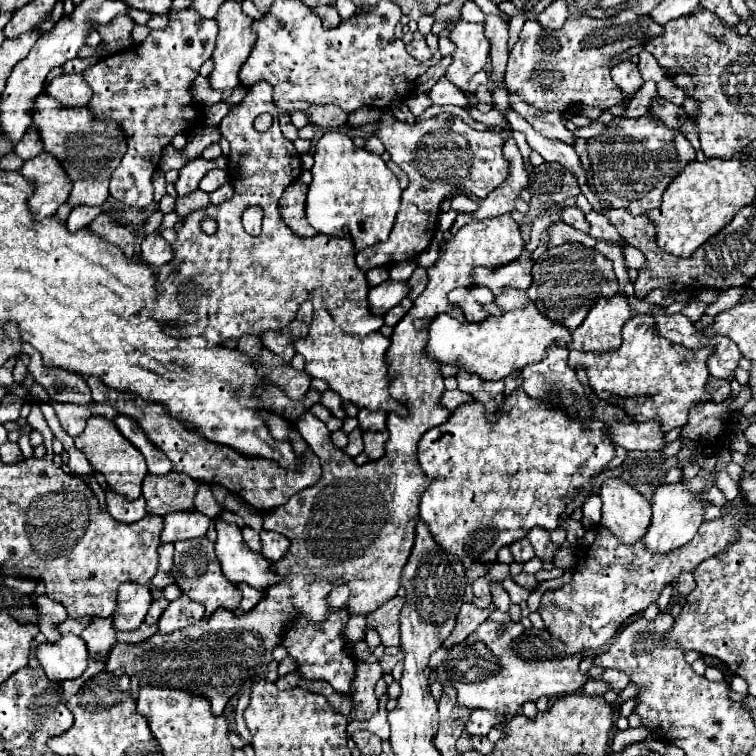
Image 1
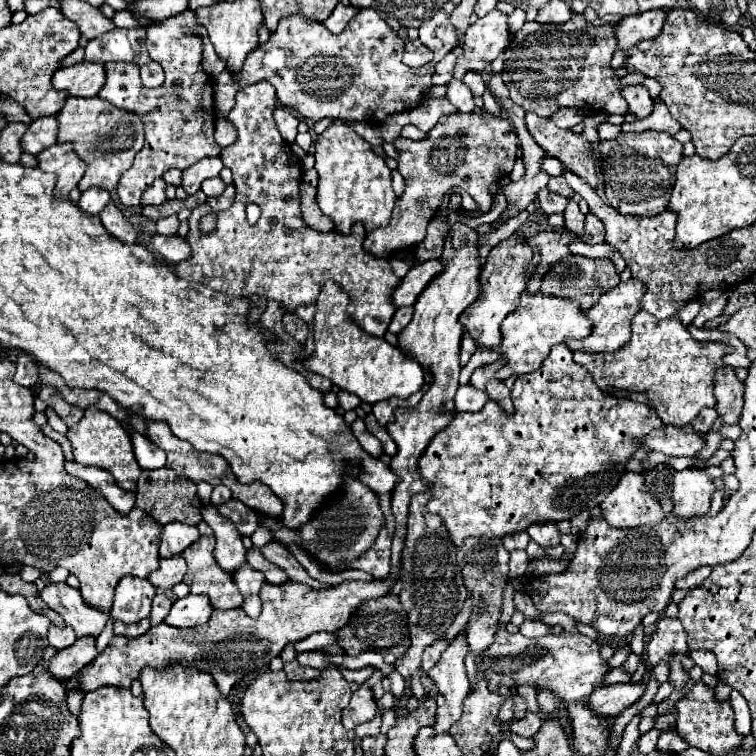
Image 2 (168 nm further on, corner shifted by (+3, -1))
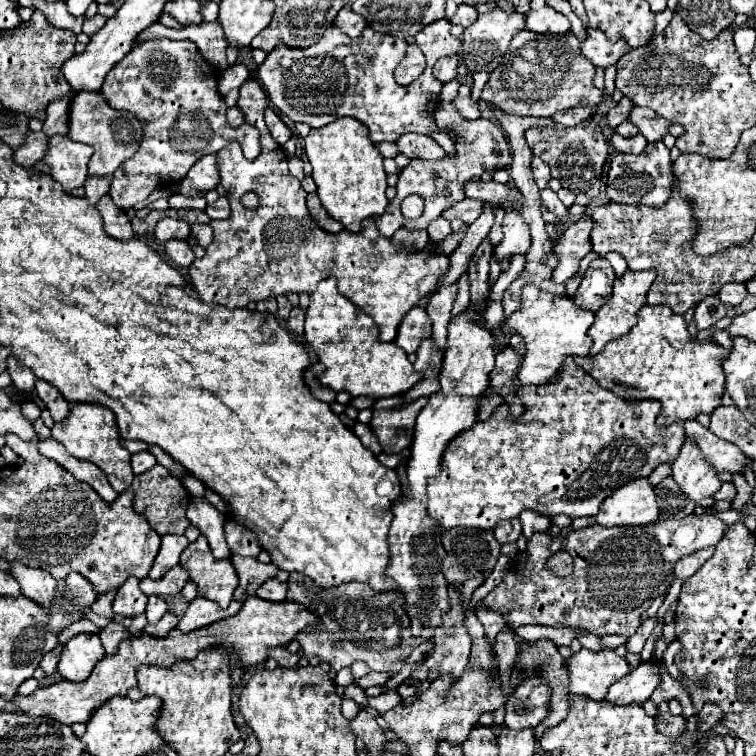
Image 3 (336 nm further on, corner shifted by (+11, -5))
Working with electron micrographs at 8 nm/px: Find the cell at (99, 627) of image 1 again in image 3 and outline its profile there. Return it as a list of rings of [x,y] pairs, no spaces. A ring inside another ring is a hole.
[[[11,563],[11,573],[21,585],[21,593],[41,605],[43,609],[51,609],[55,591],[57,591],[57,581],[49,575],[49,571],[41,569],[31,569],[25,567],[23,563]]]

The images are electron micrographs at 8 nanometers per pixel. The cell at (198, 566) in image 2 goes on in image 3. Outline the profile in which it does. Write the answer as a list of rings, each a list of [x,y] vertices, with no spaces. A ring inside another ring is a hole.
[[[201,535],[181,555],[181,567],[189,573],[189,581],[197,585],[197,595],[215,601],[227,609],[237,587],[237,573],[229,559],[215,559],[207,539]]]

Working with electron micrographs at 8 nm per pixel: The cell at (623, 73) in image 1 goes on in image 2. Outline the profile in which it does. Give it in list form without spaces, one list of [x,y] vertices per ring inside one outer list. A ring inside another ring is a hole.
[[[641,85],[623,87],[621,95],[629,103],[629,113],[631,115],[635,115],[637,119],[645,119],[645,117],[651,115],[651,111],[653,111],[653,99],[649,97],[645,87],[641,87]]]

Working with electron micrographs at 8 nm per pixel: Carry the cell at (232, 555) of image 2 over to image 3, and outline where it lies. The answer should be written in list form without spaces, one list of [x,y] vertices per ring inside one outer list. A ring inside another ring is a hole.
[[[191,499],[191,505],[187,509],[187,519],[201,529],[217,559],[229,559],[231,551],[223,535],[223,523],[225,523],[223,513],[219,513],[207,499]]]

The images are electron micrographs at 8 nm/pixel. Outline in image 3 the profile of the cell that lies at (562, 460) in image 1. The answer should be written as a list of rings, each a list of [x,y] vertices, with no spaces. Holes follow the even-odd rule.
[[[565,357],[563,367],[559,369],[555,381],[551,383],[543,383],[543,385],[533,385],[531,394],[524,392],[523,387],[517,390],[517,396],[521,399],[525,411],[521,417],[513,419],[507,411],[507,407],[497,407],[493,411],[493,415],[487,421],[477,421],[473,427],[469,427],[469,431],[461,431],[453,441],[449,441],[449,445],[445,447],[443,459],[441,459],[441,475],[429,479],[427,483],[427,495],[429,495],[429,515],[441,523],[443,529],[453,529],[453,527],[479,527],[479,529],[495,529],[497,523],[501,521],[511,521],[517,519],[523,511],[535,511],[539,515],[545,517],[553,517],[553,515],[569,515],[569,517],[581,517],[581,515],[597,515],[597,507],[603,503],[605,497],[609,497],[613,493],[613,489],[617,489],[621,483],[629,483],[629,479],[637,479],[637,477],[647,477],[659,463],[669,463],[669,459],[673,459],[673,455],[677,455],[677,451],[681,449],[683,441],[685,441],[685,433],[681,423],[673,423],[669,427],[659,427],[655,423],[655,417],[659,415],[661,405],[655,399],[643,399],[637,403],[627,403],[625,399],[613,395],[611,391],[605,391],[603,387],[597,387],[597,381],[585,373],[581,367],[577,367],[575,363],[571,363],[571,357]]]

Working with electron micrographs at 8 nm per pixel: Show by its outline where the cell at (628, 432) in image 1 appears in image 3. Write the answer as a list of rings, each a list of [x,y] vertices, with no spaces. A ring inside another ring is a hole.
[[[685,421],[685,435],[687,439],[693,439],[703,453],[705,461],[711,463],[717,471],[727,473],[741,473],[743,465],[749,463],[749,459],[737,449],[733,443],[727,443],[713,435],[707,427],[703,427],[699,421]]]

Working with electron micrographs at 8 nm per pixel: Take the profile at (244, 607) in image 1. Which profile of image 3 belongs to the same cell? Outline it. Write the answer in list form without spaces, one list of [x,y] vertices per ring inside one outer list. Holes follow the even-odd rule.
[[[231,555],[231,563],[239,575],[239,585],[235,589],[235,599],[239,603],[245,603],[247,597],[255,595],[255,591],[261,587],[261,583],[269,577],[277,575],[275,565],[265,565],[259,563],[255,557],[241,557],[241,555]]]

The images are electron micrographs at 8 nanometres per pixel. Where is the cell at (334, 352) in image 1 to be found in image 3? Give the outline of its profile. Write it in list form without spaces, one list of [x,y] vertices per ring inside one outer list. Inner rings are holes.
[[[333,277],[323,279],[311,295],[305,315],[305,339],[325,365],[325,371],[317,375],[317,381],[333,391],[345,391],[351,397],[395,397],[423,379],[421,373],[413,371],[413,365],[401,347],[377,339],[377,325],[373,319],[337,291]]]

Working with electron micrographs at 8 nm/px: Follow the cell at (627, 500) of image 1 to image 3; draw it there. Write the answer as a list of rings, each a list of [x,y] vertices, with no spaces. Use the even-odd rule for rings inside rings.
[[[633,479],[621,485],[605,503],[601,503],[595,519],[601,527],[649,525],[657,521],[659,507],[651,483],[647,479]]]

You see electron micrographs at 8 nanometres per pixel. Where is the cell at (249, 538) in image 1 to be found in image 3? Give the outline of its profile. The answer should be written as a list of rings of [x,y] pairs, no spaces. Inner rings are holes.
[[[267,579],[259,589],[257,589],[257,597],[267,599],[267,601],[283,601],[287,595],[287,583],[279,581],[279,579]]]

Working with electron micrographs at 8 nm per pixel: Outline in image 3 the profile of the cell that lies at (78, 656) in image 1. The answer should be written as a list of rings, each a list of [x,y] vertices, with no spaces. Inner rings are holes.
[[[79,633],[65,643],[57,671],[67,681],[85,681],[103,655],[105,649],[97,635]]]

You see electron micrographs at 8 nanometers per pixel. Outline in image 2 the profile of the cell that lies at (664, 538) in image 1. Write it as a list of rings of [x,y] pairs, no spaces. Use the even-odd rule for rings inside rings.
[[[683,469],[673,477],[673,513],[689,519],[695,515],[707,515],[711,495],[715,491],[713,479],[701,469]]]

